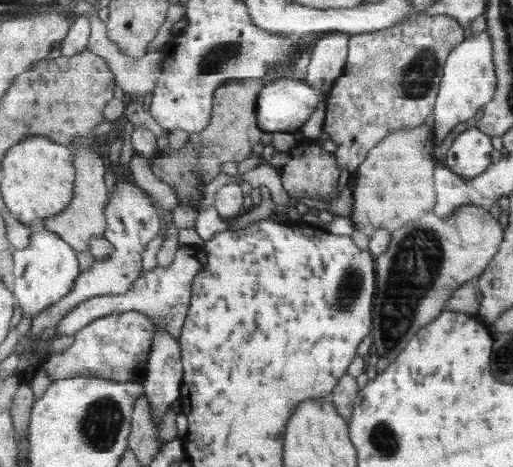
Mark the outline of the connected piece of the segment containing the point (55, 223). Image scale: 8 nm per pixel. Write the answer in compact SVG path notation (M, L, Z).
M74 148L73 165L76 168L75 189L73 189L73 202L61 215L49 217L43 223L44 228L61 236L73 246L75 251L90 251L94 237L104 237L108 230L108 219L106 218L106 207L109 203L109 189L105 185L105 161L99 153L93 149Z

